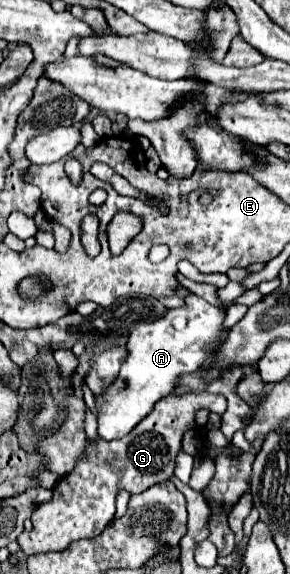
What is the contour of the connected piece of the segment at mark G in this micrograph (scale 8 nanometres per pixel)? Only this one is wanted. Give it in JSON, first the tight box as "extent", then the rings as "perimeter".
{"extent":[18,393,226,555],"perimeter":[[[188,393],[188,395],[170,395],[166,401],[160,401],[154,407],[150,417],[144,417],[134,431],[122,439],[104,441],[94,439],[86,441],[86,451],[76,461],[74,469],[64,475],[52,489],[52,499],[36,505],[32,511],[32,531],[22,531],[18,543],[26,555],[62,551],[72,541],[94,539],[106,529],[116,513],[116,495],[120,489],[130,495],[142,493],[148,487],[168,481],[174,469],[174,459],[182,443],[186,429],[196,427],[194,413],[200,407],[208,407],[212,413],[222,415],[226,411],[226,397],[208,395],[208,393]]]}

